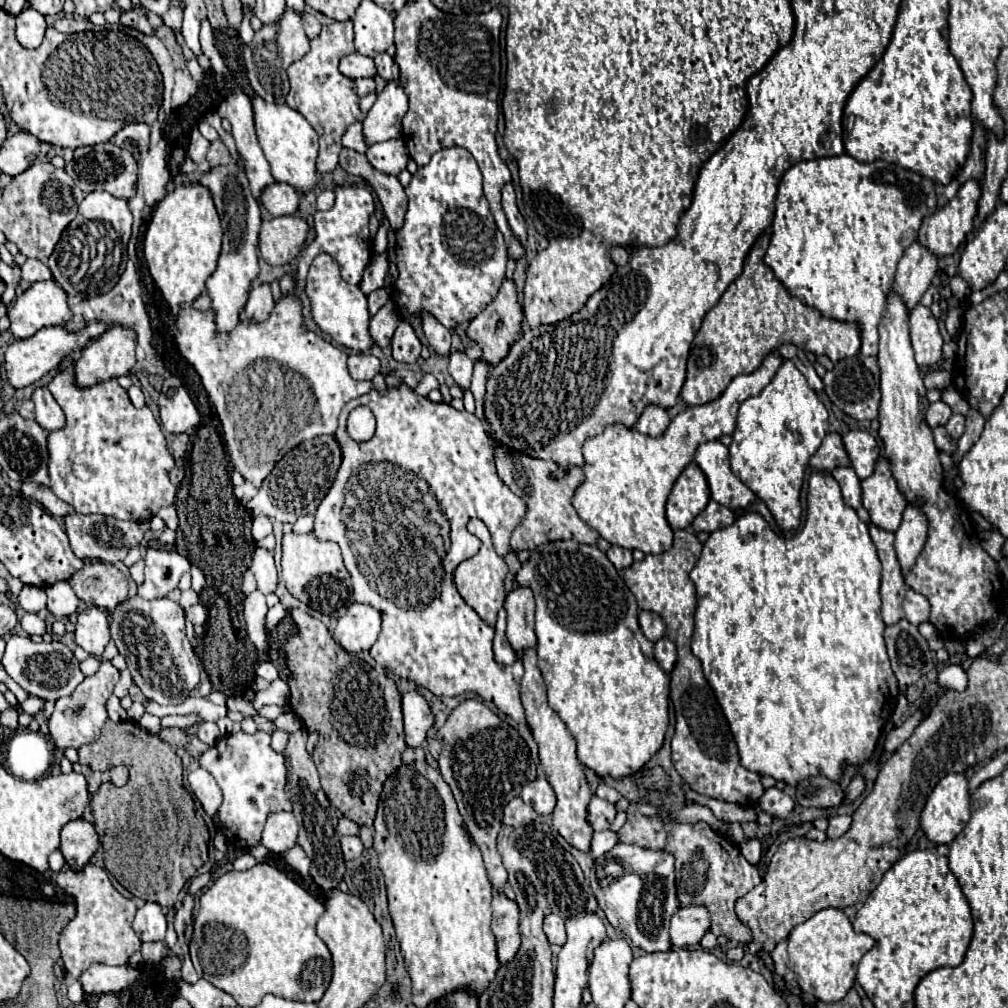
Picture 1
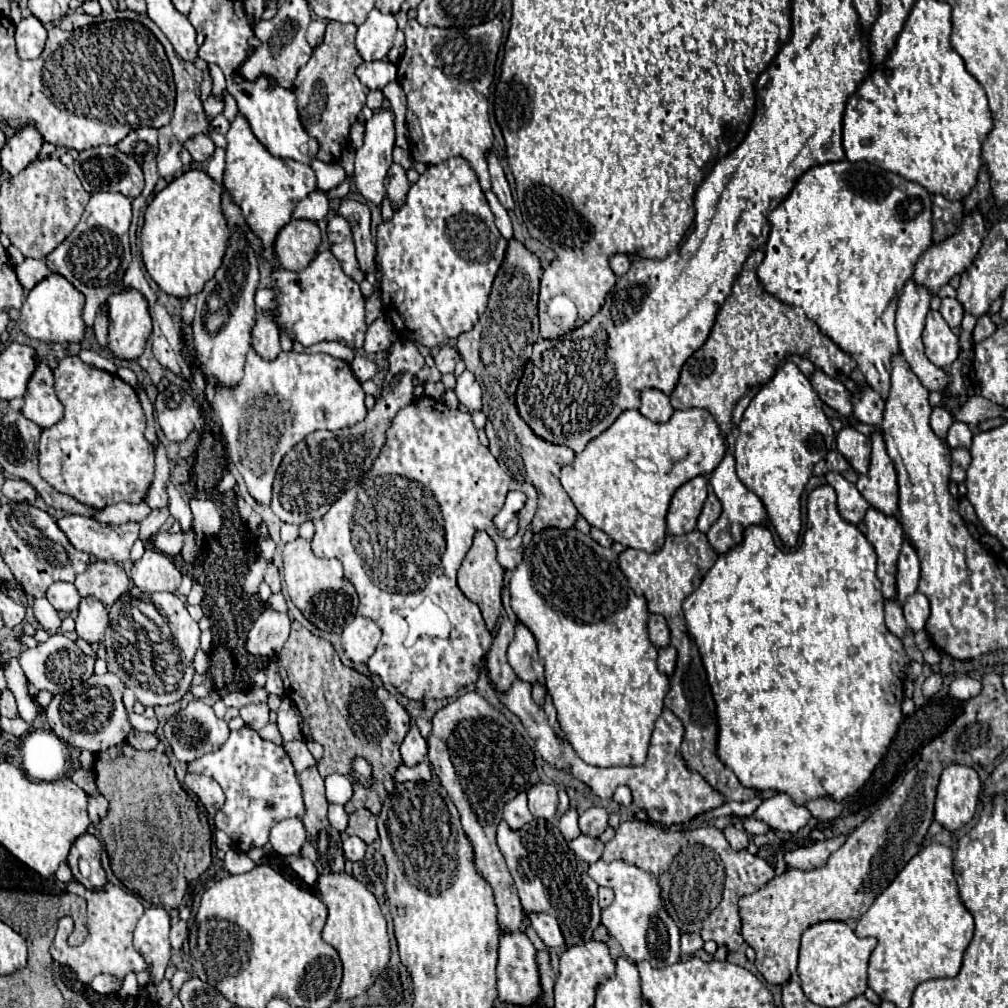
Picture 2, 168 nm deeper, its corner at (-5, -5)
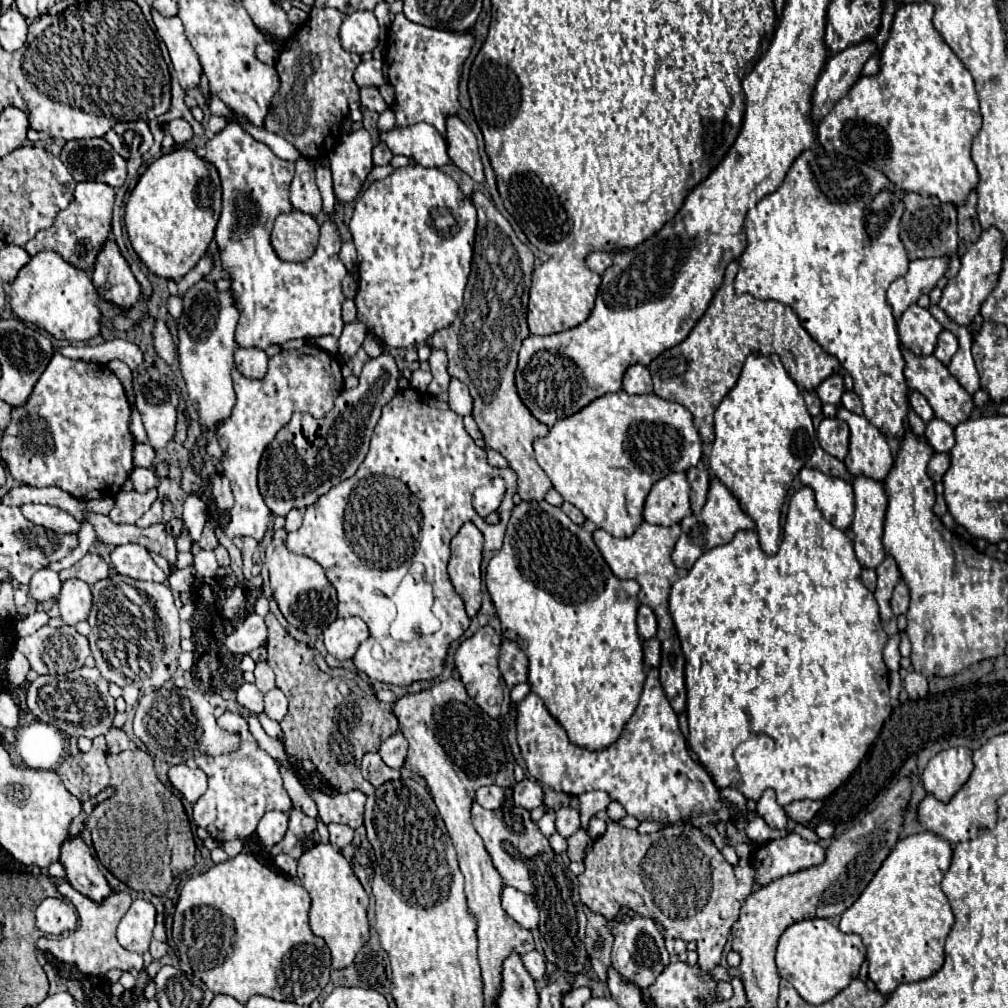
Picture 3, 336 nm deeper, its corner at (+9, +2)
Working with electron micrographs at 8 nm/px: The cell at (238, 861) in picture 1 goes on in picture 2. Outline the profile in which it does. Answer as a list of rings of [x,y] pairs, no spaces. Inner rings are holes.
[[[230,848],[226,852],[226,858],[224,858],[224,868],[230,872],[230,874],[244,874],[244,872],[250,872],[256,864],[248,858],[246,852],[240,852],[236,848]]]

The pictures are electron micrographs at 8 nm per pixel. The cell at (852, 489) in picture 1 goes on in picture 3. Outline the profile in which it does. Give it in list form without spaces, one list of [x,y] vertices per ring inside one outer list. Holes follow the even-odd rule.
[[[808,467],[800,471],[800,481],[802,485],[814,491],[816,505],[828,523],[842,531],[846,531],[852,525],[854,493],[848,481],[824,475],[822,471]]]

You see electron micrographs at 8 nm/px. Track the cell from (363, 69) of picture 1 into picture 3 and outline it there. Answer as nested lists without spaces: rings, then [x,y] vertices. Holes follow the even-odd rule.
[[[376,59],[360,63],[354,71],[354,81],[358,87],[382,87],[386,83],[382,73],[382,63]]]

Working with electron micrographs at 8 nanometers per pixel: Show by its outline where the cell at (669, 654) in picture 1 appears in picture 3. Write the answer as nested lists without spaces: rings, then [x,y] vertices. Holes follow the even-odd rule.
[[[658,639],[644,641],[644,665],[650,669],[660,665],[660,641]]]

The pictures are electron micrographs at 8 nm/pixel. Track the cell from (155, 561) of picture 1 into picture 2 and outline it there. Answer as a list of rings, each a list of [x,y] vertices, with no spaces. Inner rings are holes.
[[[146,550],[142,560],[132,566],[130,578],[142,592],[174,592],[180,586],[182,574],[176,564],[162,552]]]

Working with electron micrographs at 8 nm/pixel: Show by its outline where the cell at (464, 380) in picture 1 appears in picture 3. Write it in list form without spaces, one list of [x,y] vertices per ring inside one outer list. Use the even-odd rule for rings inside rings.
[[[452,379],[452,381],[450,381],[448,395],[450,395],[448,405],[450,405],[450,409],[452,409],[454,413],[458,413],[458,415],[462,415],[462,417],[472,413],[472,395],[470,395],[470,391],[468,391],[468,385],[464,385],[462,381]]]

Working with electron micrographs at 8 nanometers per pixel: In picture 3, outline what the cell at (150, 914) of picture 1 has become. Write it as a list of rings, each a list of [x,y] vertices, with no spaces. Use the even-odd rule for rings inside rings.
[[[138,897],[126,915],[122,917],[118,925],[118,941],[124,949],[136,951],[136,953],[146,953],[150,939],[152,939],[152,929],[154,929],[154,917],[156,909],[150,901],[144,901]]]

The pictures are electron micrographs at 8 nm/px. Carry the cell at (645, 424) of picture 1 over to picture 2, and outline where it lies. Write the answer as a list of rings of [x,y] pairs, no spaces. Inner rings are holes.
[[[646,390],[642,392],[642,406],[640,406],[640,414],[652,422],[664,424],[670,420],[670,416],[674,414],[674,408],[670,406],[670,400],[666,394],[658,392],[658,390]]]

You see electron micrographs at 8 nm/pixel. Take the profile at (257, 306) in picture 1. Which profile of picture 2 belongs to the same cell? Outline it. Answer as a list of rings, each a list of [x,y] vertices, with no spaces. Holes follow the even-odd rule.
[[[272,312],[258,314],[256,324],[252,328],[252,346],[266,360],[272,360],[274,356],[278,356],[280,336],[278,336],[278,326]]]

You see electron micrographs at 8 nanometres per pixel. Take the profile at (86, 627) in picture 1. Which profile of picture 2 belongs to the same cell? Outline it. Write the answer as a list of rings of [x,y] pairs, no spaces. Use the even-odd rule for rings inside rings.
[[[82,598],[76,616],[76,632],[88,644],[102,644],[108,630],[108,610],[100,600]]]

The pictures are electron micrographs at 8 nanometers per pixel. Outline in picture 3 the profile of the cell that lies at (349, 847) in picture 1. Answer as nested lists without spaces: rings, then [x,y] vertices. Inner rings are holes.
[[[330,823],[328,831],[330,831],[330,843],[340,849],[346,847],[354,837],[354,829],[350,829],[348,825],[342,825],[342,823]]]

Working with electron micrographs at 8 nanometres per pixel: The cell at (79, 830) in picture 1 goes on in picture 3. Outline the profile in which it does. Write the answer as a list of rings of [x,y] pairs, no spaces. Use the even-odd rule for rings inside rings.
[[[82,837],[66,839],[62,845],[60,863],[66,869],[70,885],[92,899],[94,903],[102,903],[110,893],[112,887],[108,885],[106,877],[98,869],[88,845],[82,841]]]

